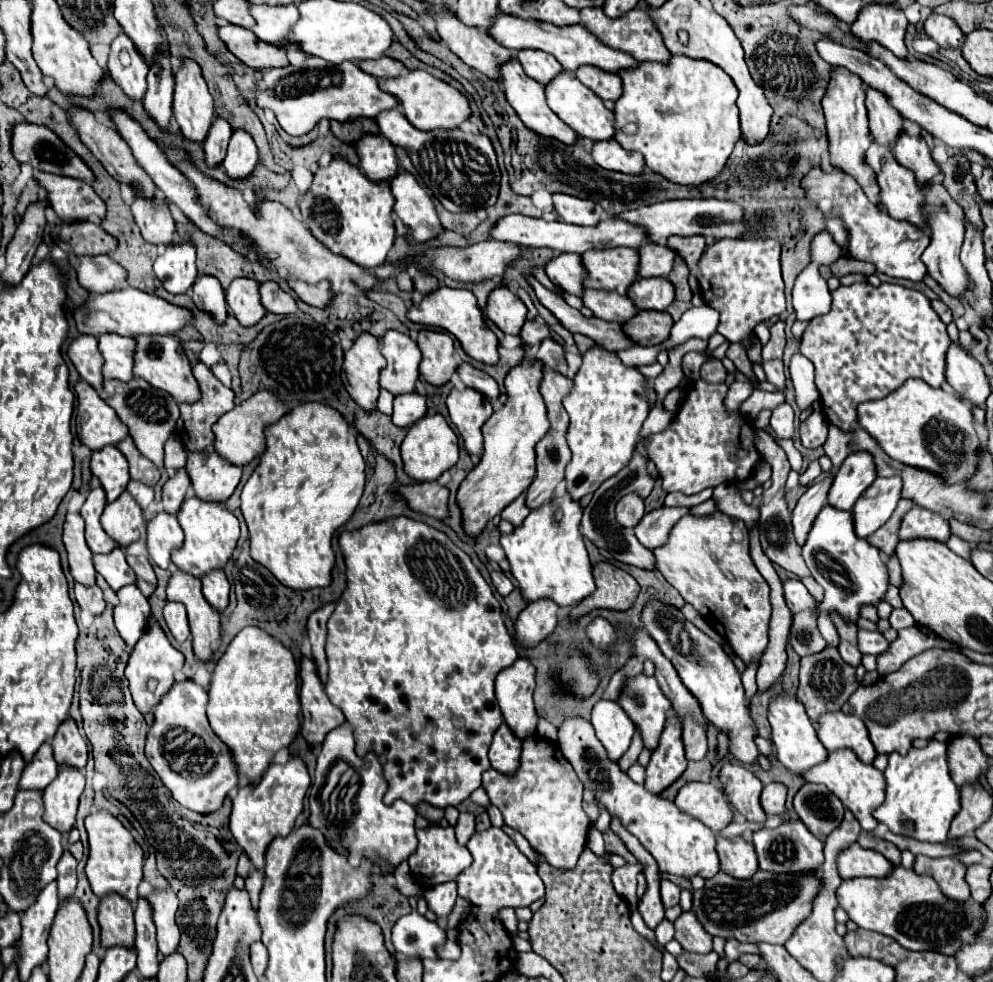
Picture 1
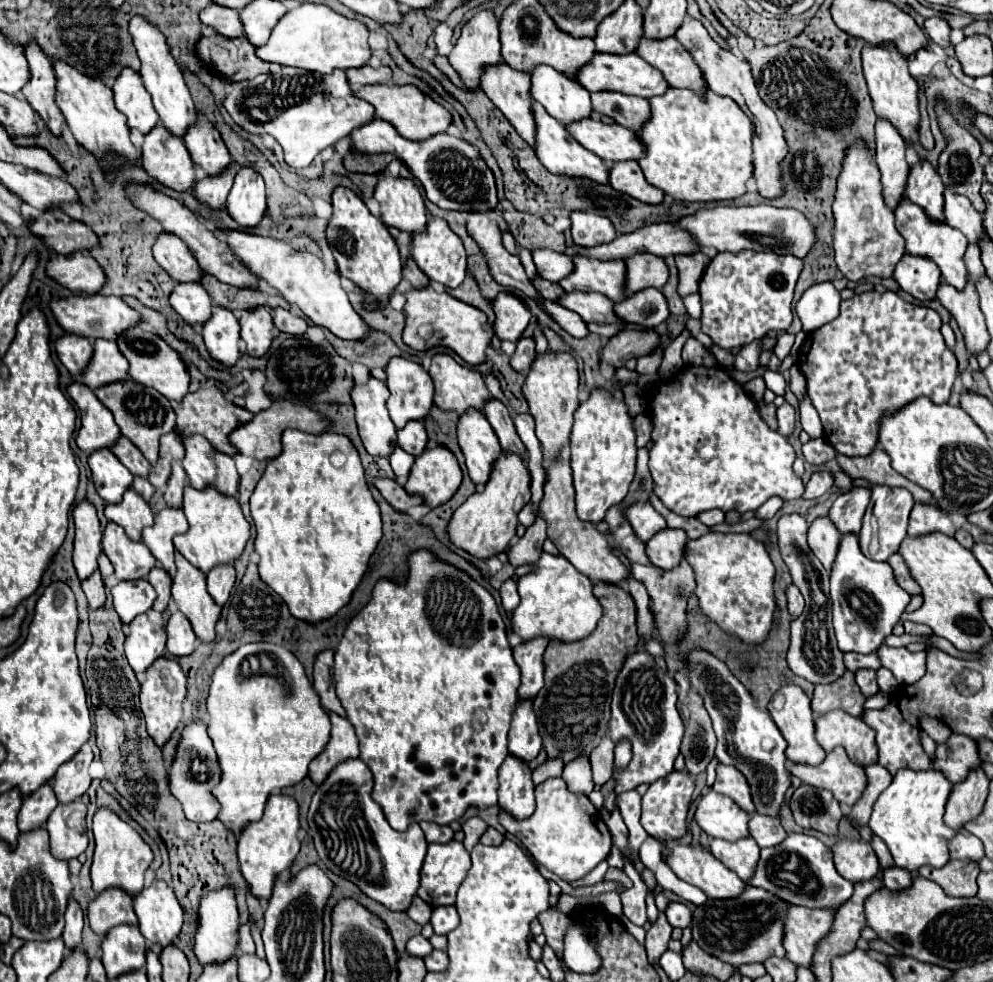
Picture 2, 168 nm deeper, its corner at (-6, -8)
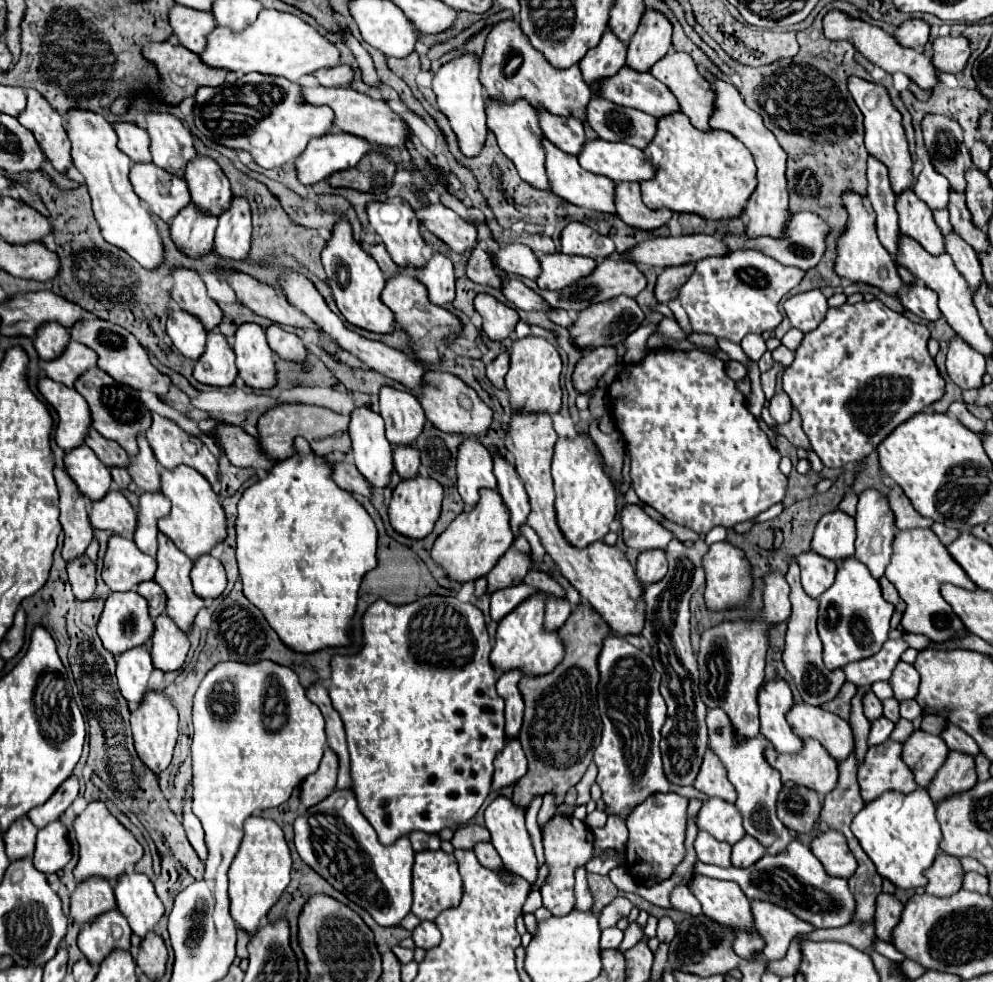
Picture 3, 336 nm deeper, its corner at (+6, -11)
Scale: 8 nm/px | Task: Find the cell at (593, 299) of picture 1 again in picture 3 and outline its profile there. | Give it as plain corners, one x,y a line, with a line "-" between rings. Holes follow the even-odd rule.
511,277
509,281
503,281
503,293
505,297
517,307
517,309
523,309
523,311
543,311
543,313
549,313
553,311
549,307
549,303
539,295
535,293
533,289
529,289
527,285
523,285
519,279

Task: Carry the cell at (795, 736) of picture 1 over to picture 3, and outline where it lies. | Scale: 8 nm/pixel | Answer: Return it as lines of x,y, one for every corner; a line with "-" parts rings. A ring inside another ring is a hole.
773,679
761,687
759,693
759,719
761,735
767,737
779,753
799,753
803,741
791,733
785,715
793,707
793,695
783,679

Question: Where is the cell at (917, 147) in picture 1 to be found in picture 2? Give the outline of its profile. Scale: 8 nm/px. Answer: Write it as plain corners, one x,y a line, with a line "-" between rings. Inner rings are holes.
919,160
911,168
905,196
913,204
921,206
925,210
925,214
929,218
933,218
933,222
945,222
945,216
941,214
943,190
945,190
945,186
941,182
941,176
927,160

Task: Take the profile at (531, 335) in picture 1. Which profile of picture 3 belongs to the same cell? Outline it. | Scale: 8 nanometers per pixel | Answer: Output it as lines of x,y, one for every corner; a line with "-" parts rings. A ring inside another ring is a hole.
503,351
499,353
499,357
495,361
489,363
487,367
487,377
491,379
491,383
499,389
503,389
503,381
505,381
505,375
509,371
509,353

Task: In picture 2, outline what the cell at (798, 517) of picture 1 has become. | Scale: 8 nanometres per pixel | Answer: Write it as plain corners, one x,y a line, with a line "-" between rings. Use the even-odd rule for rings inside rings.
817,518
809,526
809,548
827,570
831,570
833,558
837,556
837,546
841,542
841,534
837,532
839,530
829,518

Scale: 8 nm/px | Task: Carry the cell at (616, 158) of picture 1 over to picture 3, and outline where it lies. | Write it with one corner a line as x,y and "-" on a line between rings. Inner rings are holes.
615,183
615,207
627,225
639,229
657,229
671,219
669,209
649,209
643,203
639,183

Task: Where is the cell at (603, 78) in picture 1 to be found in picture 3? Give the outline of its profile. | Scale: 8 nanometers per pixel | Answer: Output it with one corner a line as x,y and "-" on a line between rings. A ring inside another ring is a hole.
597,97
587,105
587,121
601,139
623,141
639,149
645,149
657,127
657,119
653,115

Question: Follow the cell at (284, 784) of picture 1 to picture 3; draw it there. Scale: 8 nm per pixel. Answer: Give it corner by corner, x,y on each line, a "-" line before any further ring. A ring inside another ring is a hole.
249,817
245,821
245,835
241,847
229,867
229,899
231,917
247,933
255,933
267,911
289,885
291,855
281,827
273,819

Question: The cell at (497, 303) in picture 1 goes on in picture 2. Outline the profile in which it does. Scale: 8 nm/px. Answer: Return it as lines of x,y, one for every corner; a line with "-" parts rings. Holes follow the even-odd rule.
499,292
493,300
495,310
495,324
493,330
501,340
517,342
531,320
531,310
513,294

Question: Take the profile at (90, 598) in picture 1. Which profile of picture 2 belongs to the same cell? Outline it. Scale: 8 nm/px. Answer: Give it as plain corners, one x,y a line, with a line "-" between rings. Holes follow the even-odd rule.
95,570
89,578
83,580
83,592
89,600
89,606
95,610
95,608
101,608
105,604
105,588
103,588
103,580
101,580
101,572

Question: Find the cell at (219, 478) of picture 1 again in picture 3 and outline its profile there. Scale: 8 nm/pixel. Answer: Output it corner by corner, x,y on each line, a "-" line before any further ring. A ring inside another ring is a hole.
153,413
153,425
145,433
157,461
165,469
177,469
179,465
189,465
197,469
211,485
219,483
219,463
217,457
207,449
207,445
177,427
171,419

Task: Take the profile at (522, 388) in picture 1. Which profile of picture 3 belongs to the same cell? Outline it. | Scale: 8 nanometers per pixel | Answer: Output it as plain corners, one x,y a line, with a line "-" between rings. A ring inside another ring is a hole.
481,489
479,497
479,503
471,511
459,513
459,517
455,517
455,521
437,537
431,551
435,563
439,563
445,573
459,583
487,575
513,543
509,509
505,507
501,493
497,489

